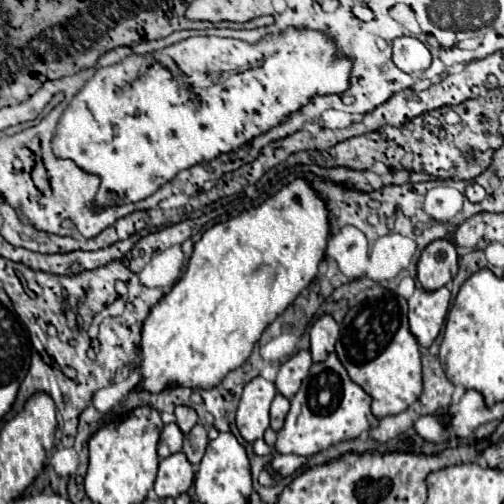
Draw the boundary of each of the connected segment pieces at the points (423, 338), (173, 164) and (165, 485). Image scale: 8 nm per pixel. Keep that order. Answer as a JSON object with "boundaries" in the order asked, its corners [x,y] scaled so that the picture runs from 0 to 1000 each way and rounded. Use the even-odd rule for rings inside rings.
{"boundaries":[[[[829,569],[810,593],[810,605],[813,661],[825,669],[833,688],[853,688],[881,645],[893,605],[893,577],[885,569],[869,577],[841,577]]],[[[567,54],[560,65],[536,65],[512,77],[508,85],[488,85],[476,77],[452,77],[452,73],[373,73],[365,81],[353,81],[337,93],[321,97],[325,109],[337,113],[317,113],[313,125],[302,125],[302,109],[254,109],[254,117],[242,117],[238,125],[202,133],[187,145],[183,157],[167,165],[167,173],[147,188],[131,220],[123,224],[115,248],[111,248],[111,268],[103,276],[103,304],[115,315],[143,315],[163,339],[194,347],[198,351],[198,375],[190,383],[190,415],[222,411],[222,407],[246,407],[246,403],[270,403],[278,395],[298,391],[313,371],[325,363],[341,359],[361,335],[373,335],[381,327],[421,319],[440,304],[468,300],[484,284],[496,284],[504,272],[520,268],[524,260],[563,244],[575,224],[591,220],[595,212],[611,208],[619,192],[627,188],[667,188],[683,185],[694,173],[694,145],[698,145],[698,117],[679,109],[667,93],[667,81],[639,65],[639,62],[619,62],[619,58],[587,58],[587,54]]],[[[345,899],[317,915],[313,946],[306,958],[306,978],[317,990],[353,986],[377,970],[385,954],[385,927],[373,919],[365,899]]]]}

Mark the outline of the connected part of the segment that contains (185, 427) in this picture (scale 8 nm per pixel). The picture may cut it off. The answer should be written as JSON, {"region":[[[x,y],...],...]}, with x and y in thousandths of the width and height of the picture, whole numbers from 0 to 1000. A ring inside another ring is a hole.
{"region":[[[357,804],[357,808],[349,808],[345,823],[349,823],[349,843],[361,851],[365,863],[377,859],[377,851],[393,839],[393,823],[389,823],[389,815],[381,815],[381,808]]]}

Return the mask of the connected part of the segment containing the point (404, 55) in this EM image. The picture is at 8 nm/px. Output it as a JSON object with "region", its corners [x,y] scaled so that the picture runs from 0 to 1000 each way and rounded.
{"region":[[[790,73],[782,81],[778,121],[802,145],[841,141],[853,133],[853,101],[841,85],[821,73]]]}

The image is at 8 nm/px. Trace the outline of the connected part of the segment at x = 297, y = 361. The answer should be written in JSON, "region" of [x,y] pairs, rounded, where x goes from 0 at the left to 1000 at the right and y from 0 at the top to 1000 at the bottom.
{"region":[[[591,696],[583,708],[575,708],[567,720],[560,720],[552,748],[544,756],[552,780],[563,784],[567,792],[583,788],[587,776],[595,772],[603,748],[611,744],[615,728],[619,728],[615,696]]]}

